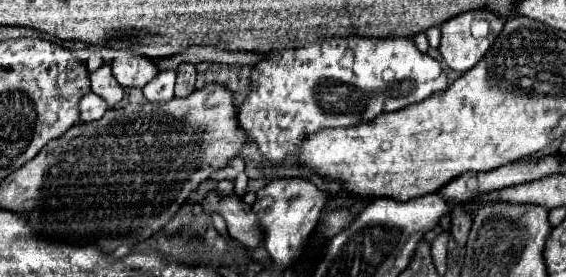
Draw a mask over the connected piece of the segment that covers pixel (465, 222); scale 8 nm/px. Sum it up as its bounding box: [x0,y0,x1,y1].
[451,205,471,245]

